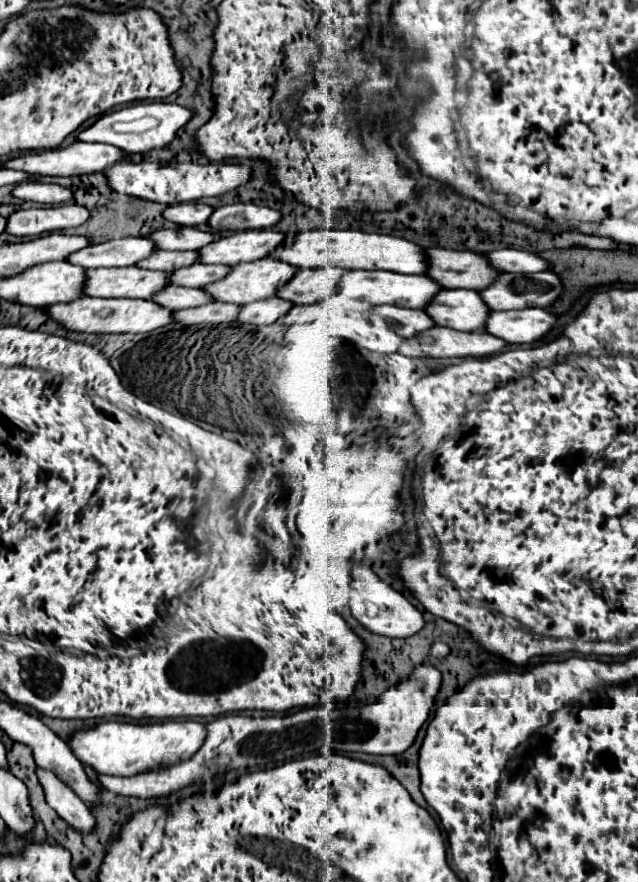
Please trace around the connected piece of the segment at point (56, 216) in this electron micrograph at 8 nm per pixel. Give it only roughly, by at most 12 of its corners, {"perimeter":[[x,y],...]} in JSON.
{"perimeter":[[74,203],[12,213],[10,235],[36,237],[78,227],[88,209]]}

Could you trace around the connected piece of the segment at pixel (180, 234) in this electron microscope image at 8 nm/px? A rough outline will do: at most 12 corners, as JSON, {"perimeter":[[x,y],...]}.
{"perimeter":[[196,227],[162,229],[150,235],[158,249],[202,249],[218,239]]}

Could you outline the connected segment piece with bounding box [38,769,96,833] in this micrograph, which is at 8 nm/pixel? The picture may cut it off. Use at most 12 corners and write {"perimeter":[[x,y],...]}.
{"perimeter":[[38,769],[48,805],[72,829],[90,833],[96,817],[56,775]]}

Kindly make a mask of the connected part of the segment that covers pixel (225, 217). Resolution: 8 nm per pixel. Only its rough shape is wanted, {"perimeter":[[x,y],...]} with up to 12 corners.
{"perimeter":[[254,203],[214,209],[212,231],[270,229],[282,213]]}

